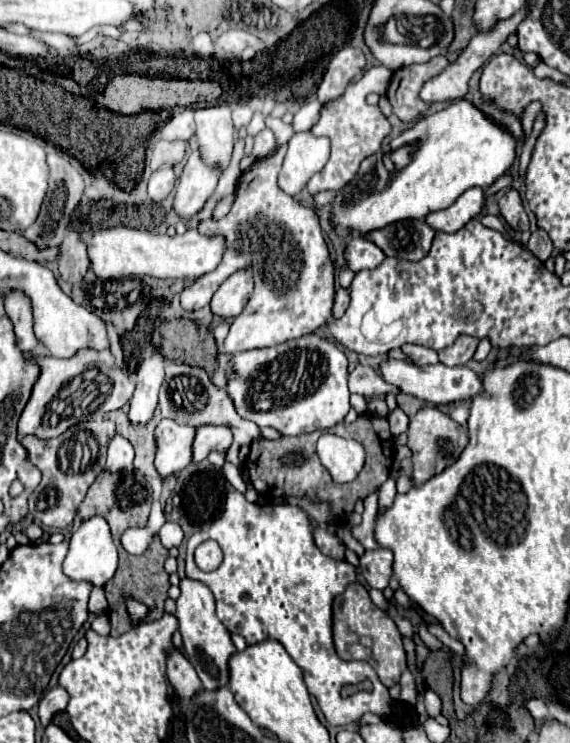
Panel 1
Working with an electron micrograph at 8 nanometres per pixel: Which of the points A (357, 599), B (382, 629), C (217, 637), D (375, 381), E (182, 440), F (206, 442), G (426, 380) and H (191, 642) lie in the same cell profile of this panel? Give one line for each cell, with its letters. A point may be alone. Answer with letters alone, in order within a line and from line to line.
A B
C H
D
E
F
G

